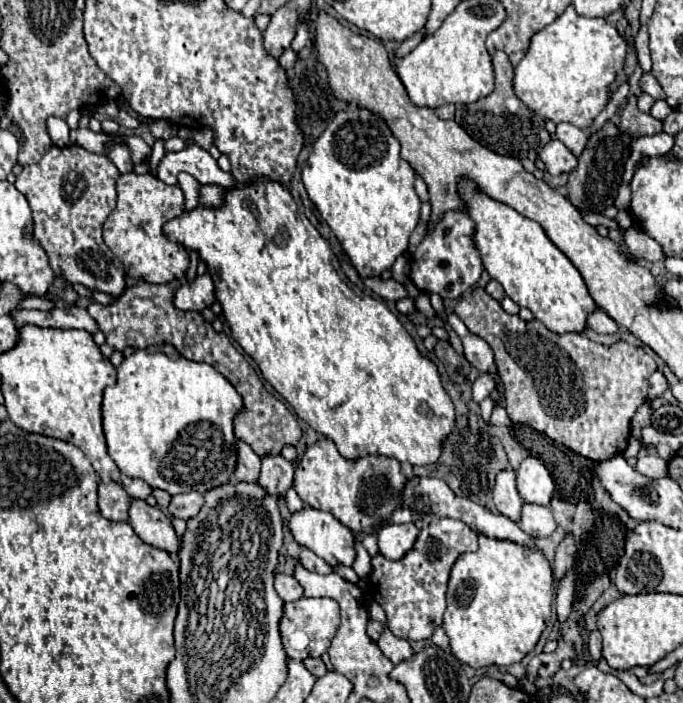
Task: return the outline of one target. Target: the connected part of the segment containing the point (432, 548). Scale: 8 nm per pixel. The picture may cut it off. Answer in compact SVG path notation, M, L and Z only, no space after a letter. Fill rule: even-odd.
M433 518L419 534L411 552L401 560L387 560L381 554L373 556L373 572L369 576L375 602L389 618L389 630L397 638L429 640L433 630L441 626L445 612L445 592L451 566L463 552L477 550L477 532L455 518Z

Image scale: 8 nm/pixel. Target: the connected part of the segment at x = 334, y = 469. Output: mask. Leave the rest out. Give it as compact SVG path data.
M321 438L307 446L303 458L299 460L293 488L307 506L331 512L353 532L377 534L383 524L391 520L391 514L401 508L401 486L405 486L405 482L407 476L395 458L367 454L357 460L345 460L337 452L333 440Z

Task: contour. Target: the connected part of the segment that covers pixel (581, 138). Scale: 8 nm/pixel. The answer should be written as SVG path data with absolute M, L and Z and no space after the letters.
M561 122L561 124L557 124L557 138L575 154L575 156L579 156L581 152L583 152L583 148L585 148L585 144L587 144L587 134L581 130L581 128L577 128L577 126L573 126L573 124L569 124L569 122Z

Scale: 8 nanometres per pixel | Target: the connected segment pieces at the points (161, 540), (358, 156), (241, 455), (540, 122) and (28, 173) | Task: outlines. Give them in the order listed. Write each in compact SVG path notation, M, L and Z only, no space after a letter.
M131 498L127 522L143 542L163 548L169 554L179 550L179 536L171 528L171 520L159 508L149 506L145 500Z
M361 108L339 112L313 144L311 156L303 166L301 180L305 184L307 196L341 242L359 276L377 278L383 270L389 270L393 262L407 250L409 236L419 224L421 208L413 188L415 172L409 162L399 156L399 142L379 116Z
M237 440L237 470L233 478L255 482L259 478L259 468L261 468L261 458L253 452L253 448L247 442Z
M495 50L491 54L493 60L493 68L495 68L495 90L473 102L473 104L459 104L457 106L457 114L455 114L455 122L471 136L475 138L479 144L483 144L485 148L501 154L501 156L513 156L517 160L529 158L529 160L537 160L539 152L543 150L543 146L551 140L549 132L545 130L545 120L541 116L537 116L535 112L531 112L515 94L513 94L513 66L507 60L507 54L503 50Z
M53 146L41 162L23 166L21 174L15 180L15 188L25 194L29 208L33 212L33 242L37 242L49 256L49 264L71 284L83 284L91 290L107 292L111 296L121 296L125 292L125 276L123 276L123 266L117 260L117 256L107 248L101 236L103 222L115 208L115 180L119 176L119 170L105 158L103 154L93 154L87 152L81 146L65 146L57 148Z

